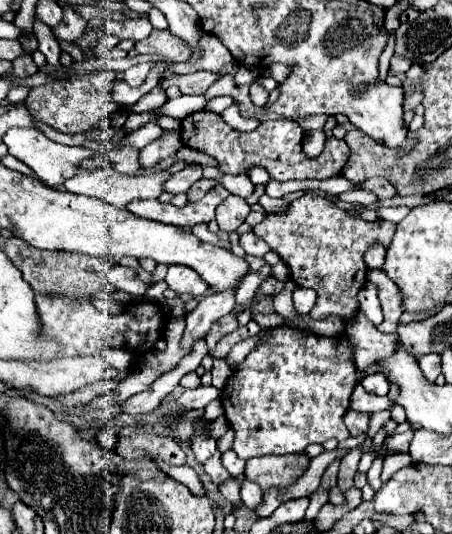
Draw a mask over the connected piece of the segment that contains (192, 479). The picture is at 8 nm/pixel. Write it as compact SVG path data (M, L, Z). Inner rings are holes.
M150 457L154 463L158 463L162 469L164 469L164 473L168 473L172 479L176 479L176 481L180 481L180 483L184 483L190 491L194 491L196 495L204 495L204 487L202 487L202 483L200 483L200 479L198 479L198 473L190 467L190 465L180 465L180 467L174 467L174 465L170 465L168 461L164 461L164 459L160 459L160 457Z

